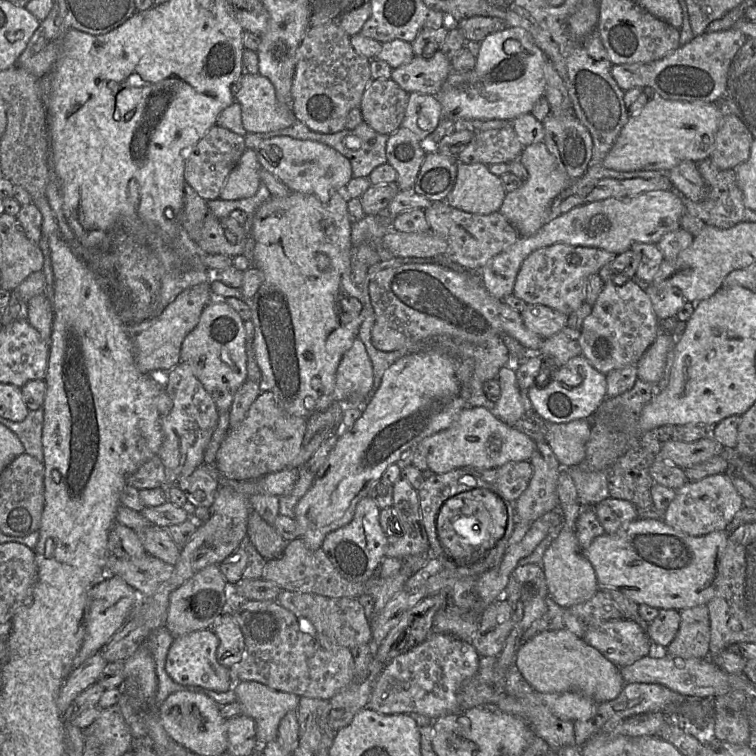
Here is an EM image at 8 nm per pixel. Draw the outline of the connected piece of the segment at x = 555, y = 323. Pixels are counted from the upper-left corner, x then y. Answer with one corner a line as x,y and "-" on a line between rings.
529,304
520,314
527,328
543,339
568,326
569,316
545,305

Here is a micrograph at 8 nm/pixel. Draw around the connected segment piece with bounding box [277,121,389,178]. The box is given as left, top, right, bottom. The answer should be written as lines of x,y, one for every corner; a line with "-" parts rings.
296,121
290,127
277,130
277,133
296,139
320,142
334,148
350,161
353,178
369,177
370,173
376,167
387,163
386,145
389,135
377,133
364,122
352,130
344,129
333,134
323,134
311,130
307,125
300,121

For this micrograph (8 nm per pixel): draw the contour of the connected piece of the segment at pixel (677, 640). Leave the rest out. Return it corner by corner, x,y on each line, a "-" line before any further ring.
707,605
679,611
681,622
677,635
662,651
663,654
682,659
708,659
710,644
710,618

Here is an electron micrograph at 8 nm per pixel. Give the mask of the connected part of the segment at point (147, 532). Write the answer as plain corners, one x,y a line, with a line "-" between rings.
152,524
134,531
148,554
168,564
176,565
181,554
181,548
168,533
168,527

